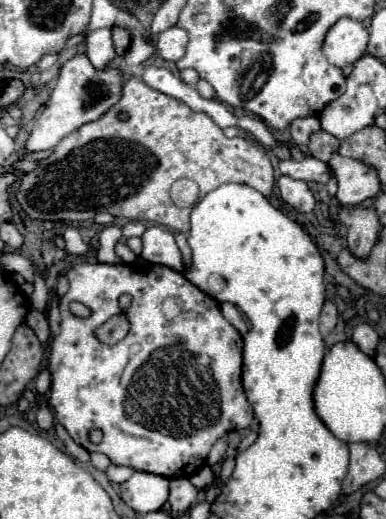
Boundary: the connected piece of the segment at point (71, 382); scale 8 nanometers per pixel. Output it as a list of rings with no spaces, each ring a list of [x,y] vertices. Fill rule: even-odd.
[[[80,262],[74,268],[68,270],[68,280],[70,280],[70,290],[68,294],[60,300],[60,314],[62,314],[62,324],[60,324],[60,334],[52,340],[50,348],[50,372],[52,372],[52,386],[50,386],[50,396],[48,404],[56,412],[56,420],[68,430],[68,434],[84,446],[88,452],[102,452],[110,458],[112,464],[118,466],[130,466],[140,472],[150,472],[158,474],[164,478],[188,478],[194,476],[202,466],[206,466],[206,456],[214,442],[222,438],[224,434],[240,428],[248,428],[250,422],[254,420],[254,412],[246,400],[244,388],[242,388],[242,351],[243,337],[238,334],[238,330],[222,316],[220,304],[204,294],[200,288],[196,288],[182,272],[176,272],[168,266],[156,266],[156,264],[88,264]],[[118,294],[130,294],[132,304],[124,316],[131,324],[129,333],[114,346],[102,344],[96,336],[94,330],[102,326],[108,318],[120,312],[118,308]],[[70,302],[82,302],[84,306],[90,308],[88,318],[78,318],[70,312],[68,304]],[[158,336],[160,346],[180,340],[184,352],[188,352],[188,358],[192,360],[172,360],[172,352],[162,352],[160,354],[160,390],[154,390],[150,386],[150,400],[144,400],[144,406],[140,408],[140,414],[134,414],[128,418],[124,414],[124,372],[134,372],[136,366],[135,348],[141,350],[158,349],[158,344],[152,344],[150,340]],[[92,428],[100,428],[104,432],[104,438],[100,444],[92,444],[88,438],[88,432]]]

